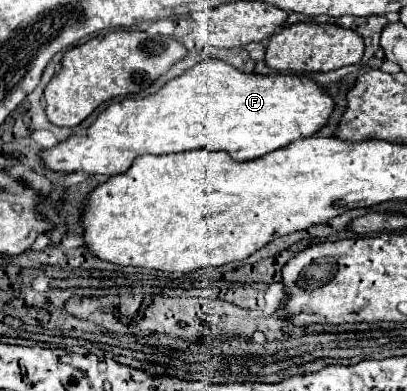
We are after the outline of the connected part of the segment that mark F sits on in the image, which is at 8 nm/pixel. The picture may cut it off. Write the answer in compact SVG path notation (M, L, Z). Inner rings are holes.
M206 58L194 68L186 70L182 76L170 80L160 92L148 98L126 98L122 102L110 104L84 134L74 134L66 142L42 150L42 160L50 170L108 176L126 172L132 166L134 158L144 154L174 154L198 148L224 150L234 160L244 162L270 154L296 140L312 138L328 124L334 108L336 100L308 76L246 74L222 60Z

